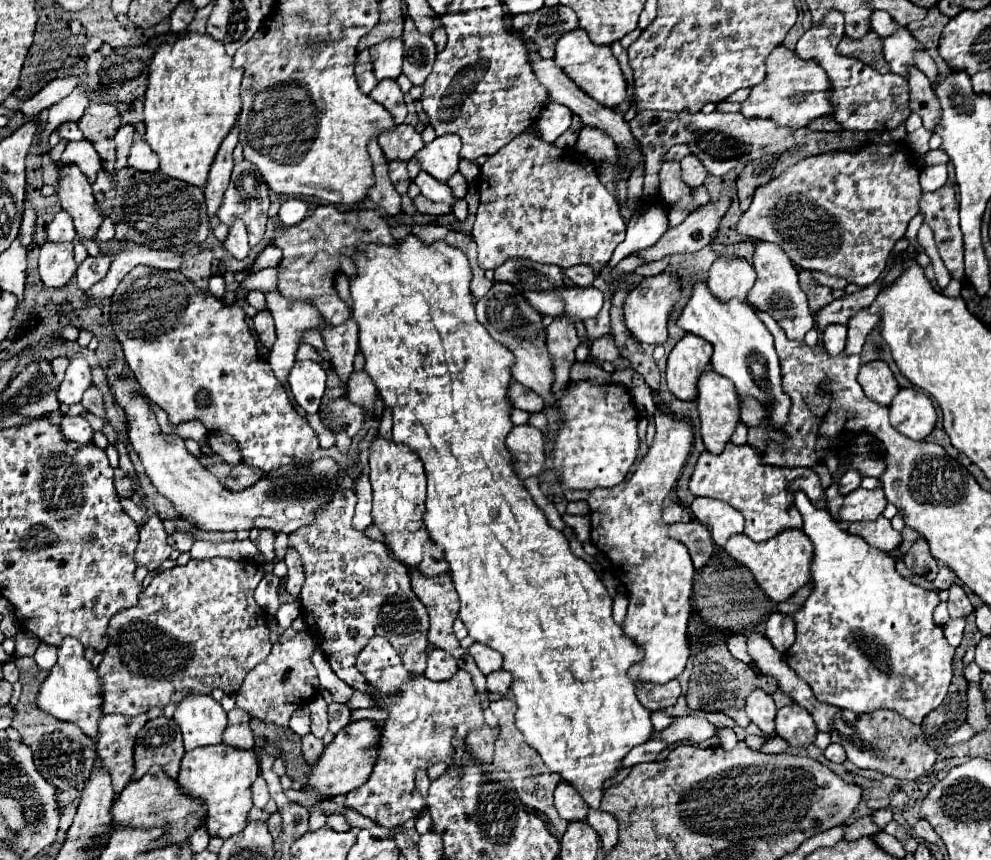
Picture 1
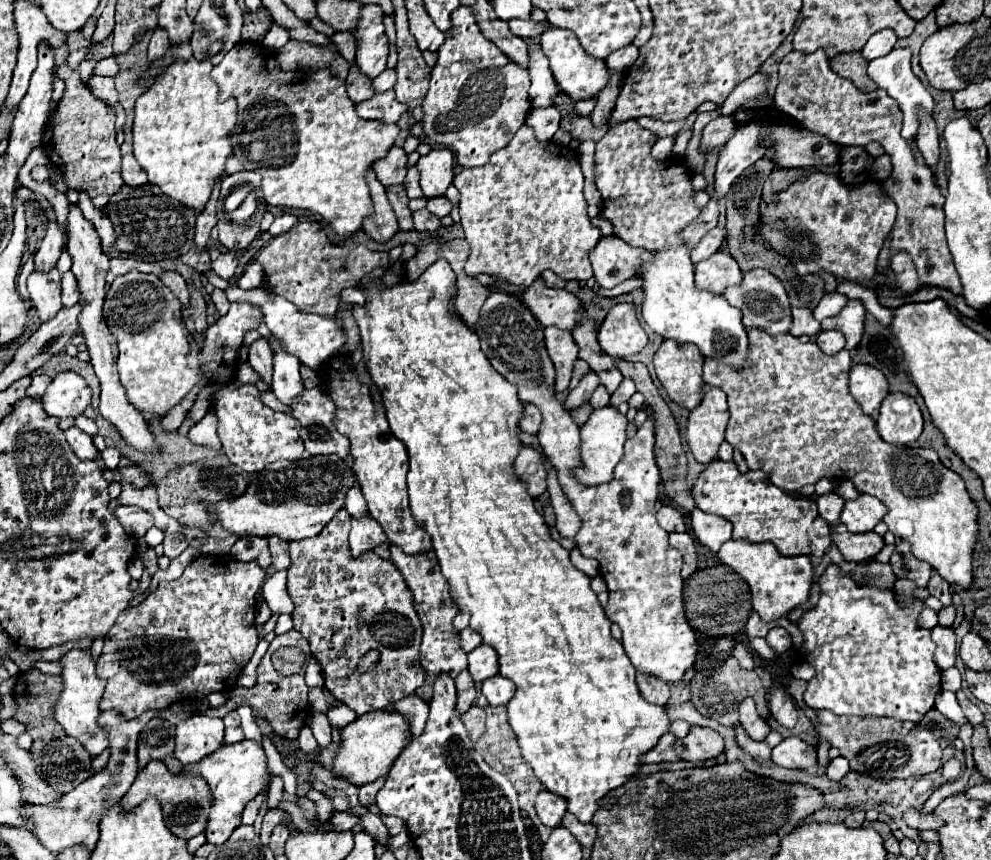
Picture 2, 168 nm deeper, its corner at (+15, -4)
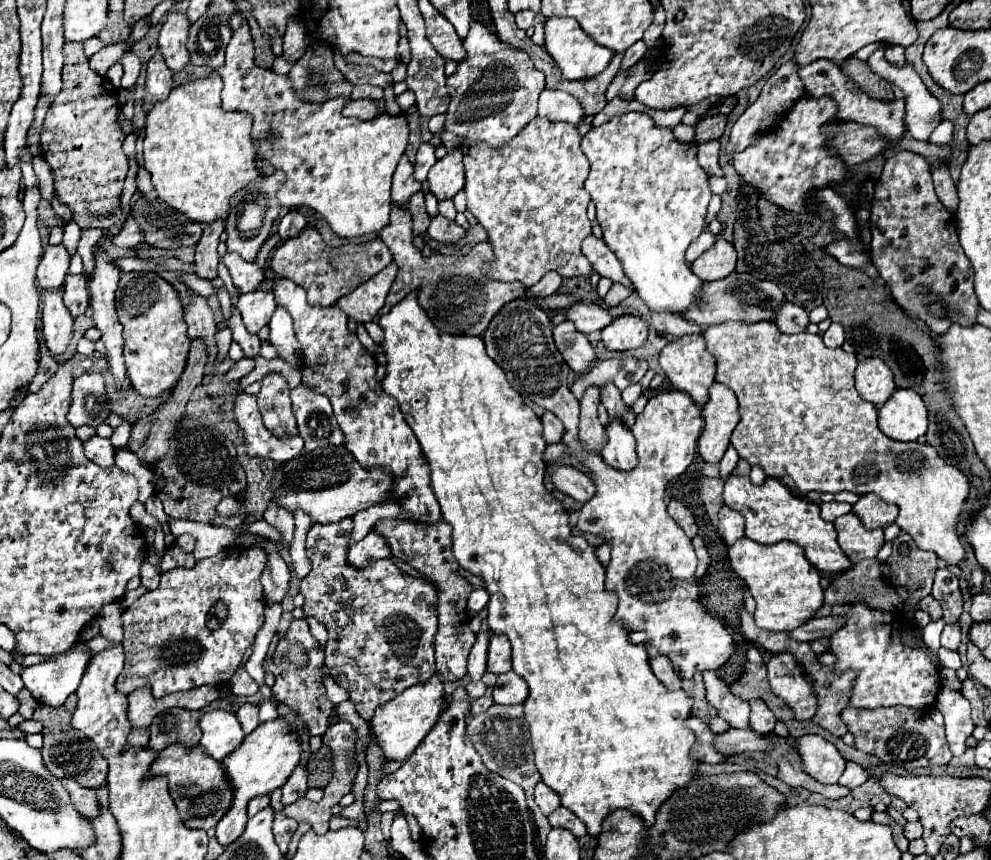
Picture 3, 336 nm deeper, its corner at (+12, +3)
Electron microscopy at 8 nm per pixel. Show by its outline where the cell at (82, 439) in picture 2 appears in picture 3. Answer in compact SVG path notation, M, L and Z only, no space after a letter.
M98 435L90 437L84 441L84 453L90 461L94 461L100 467L110 467L114 465L114 453L116 449L112 447L110 439L102 439Z

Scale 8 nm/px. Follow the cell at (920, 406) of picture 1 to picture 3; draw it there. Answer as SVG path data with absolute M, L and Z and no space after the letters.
M896 389L878 409L878 427L894 441L916 441L926 433L928 409L912 389Z

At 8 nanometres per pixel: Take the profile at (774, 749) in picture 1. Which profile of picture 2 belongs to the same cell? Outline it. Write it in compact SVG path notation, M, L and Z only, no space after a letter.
M791 736L791 738L785 738L781 744L777 744L773 748L773 754L771 754L773 762L777 766L783 766L783 768L797 768L797 770L805 770L807 774L811 776L823 776L827 772L825 766L819 764L817 760L817 750L815 746L803 742L801 738L797 736Z

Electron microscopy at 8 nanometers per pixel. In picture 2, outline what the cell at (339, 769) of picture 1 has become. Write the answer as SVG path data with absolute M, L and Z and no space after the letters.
M375 710L359 716L341 730L341 744L335 756L335 772L355 786L369 784L381 776L387 776L397 756L411 740L411 720L399 712Z

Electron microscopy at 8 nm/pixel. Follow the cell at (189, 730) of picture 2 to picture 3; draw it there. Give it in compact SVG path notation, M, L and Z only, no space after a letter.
M210 711L204 713L198 721L198 727L202 731L202 737L198 745L212 757L222 761L226 755L230 755L242 741L244 733L234 713L230 711Z

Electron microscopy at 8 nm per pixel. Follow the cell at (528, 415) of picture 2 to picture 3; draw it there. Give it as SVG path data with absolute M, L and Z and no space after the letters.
M544 411L544 415L540 417L540 421L542 421L544 441L546 443L558 443L562 439L562 433L564 433L562 421L554 413L550 413L550 411Z

